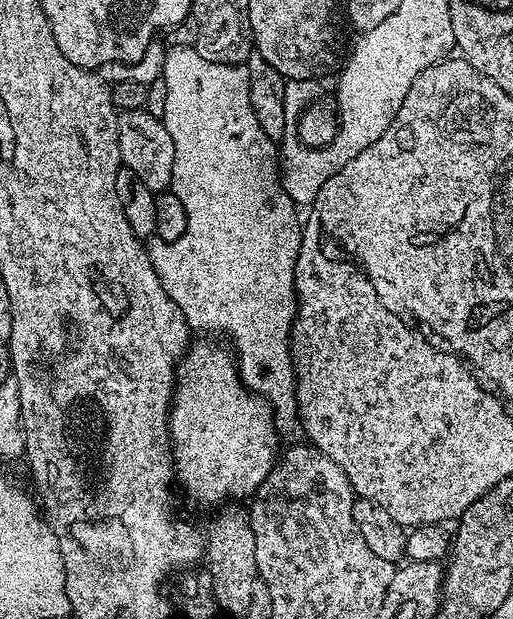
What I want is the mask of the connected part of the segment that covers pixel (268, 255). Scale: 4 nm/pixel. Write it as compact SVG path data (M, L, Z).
M193 46L167 47L164 66L168 98L160 119L168 134L172 134L174 143L170 188L190 188L190 196L185 197L188 226L184 234L180 234L176 242L157 238L149 241L148 251L156 278L160 278L160 286L168 290L168 298L180 306L195 333L226 332L243 384L273 408L279 437L286 442L301 441L290 327L294 325L294 275L303 221L288 201L270 197L278 180L279 145L264 134L260 122L256 122L250 97L250 71L245 66L208 62L208 58L200 58Z

